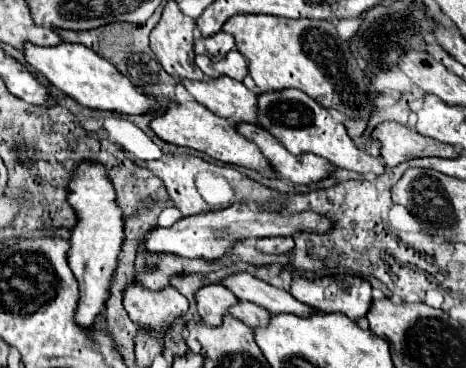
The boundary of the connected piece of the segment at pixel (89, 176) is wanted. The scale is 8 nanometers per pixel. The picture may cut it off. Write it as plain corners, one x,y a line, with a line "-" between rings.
96,160
78,162
76,172
68,184
70,196
68,204
76,214
76,224
70,230
70,250
68,264
74,272
80,286
80,300
76,308
76,324
80,328
92,328
96,324
96,316
104,316
106,300
110,296
110,282
114,270
118,266
118,254
124,242
124,218
122,210
116,204
116,190
110,182
110,176
102,164

